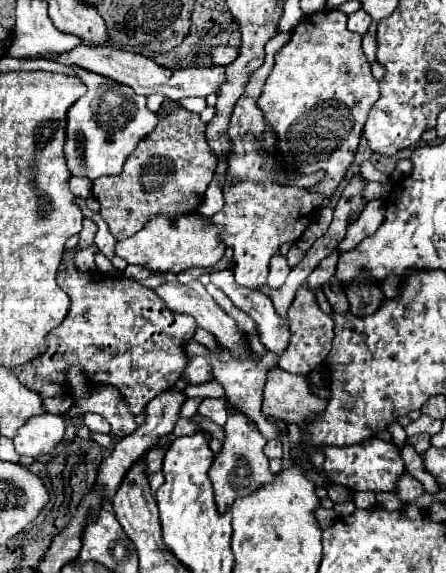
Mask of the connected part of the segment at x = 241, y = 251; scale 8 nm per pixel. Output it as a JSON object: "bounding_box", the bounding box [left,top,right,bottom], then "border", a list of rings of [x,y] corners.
{"bounding_box":[212,34,330,290],"border":[[[280,34],[280,38],[274,38],[274,44],[268,44],[266,66],[258,68],[250,76],[250,82],[246,84],[246,90],[234,108],[234,114],[230,120],[230,140],[232,140],[234,152],[228,162],[228,174],[238,176],[242,182],[236,186],[224,188],[226,204],[222,212],[212,216],[212,222],[224,228],[220,236],[226,242],[226,246],[234,248],[234,278],[238,286],[244,286],[250,290],[260,290],[262,286],[266,286],[270,258],[278,252],[278,248],[284,242],[296,242],[302,236],[302,232],[308,228],[308,224],[312,222],[316,210],[322,204],[324,206],[330,204],[320,194],[312,194],[306,188],[280,186],[274,182],[274,178],[280,180],[280,178],[288,178],[290,174],[280,172],[280,166],[276,166],[280,164],[276,156],[272,156],[276,138],[274,134],[266,132],[264,114],[262,110],[256,108],[256,100],[262,92],[264,80],[268,78],[272,70],[274,54],[288,40],[290,40],[290,34]]]}

